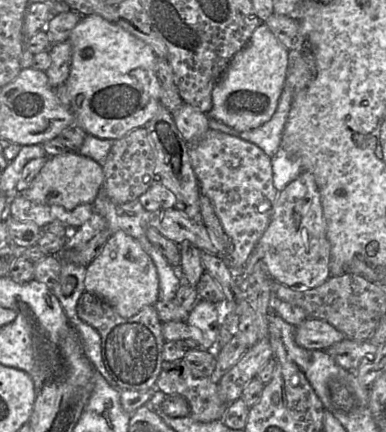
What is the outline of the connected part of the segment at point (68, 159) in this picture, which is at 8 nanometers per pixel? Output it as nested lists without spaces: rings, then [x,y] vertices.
[[[68,151],[64,154],[49,157],[41,171],[31,182],[30,186],[17,195],[24,195],[29,200],[43,205],[57,205],[71,210],[81,204],[93,204],[104,181],[102,166],[95,160],[83,156],[76,151]]]

